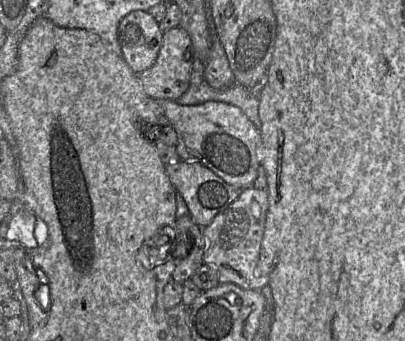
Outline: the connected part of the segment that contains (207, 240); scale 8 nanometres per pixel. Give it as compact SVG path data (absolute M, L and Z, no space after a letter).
M252 186L244 188L234 202L217 214L209 225L202 227L205 250L203 262L215 267L220 284L232 283L253 291L261 291L268 285L267 276L254 274L260 258L268 204L266 189L256 189Z

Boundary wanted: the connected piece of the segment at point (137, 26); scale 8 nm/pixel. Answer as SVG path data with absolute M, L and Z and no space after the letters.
M132 11L123 17L117 30L120 52L135 74L150 68L160 50L163 31L146 11Z

